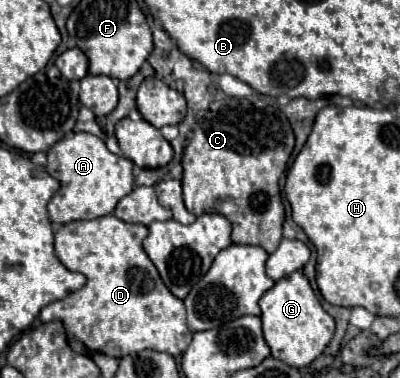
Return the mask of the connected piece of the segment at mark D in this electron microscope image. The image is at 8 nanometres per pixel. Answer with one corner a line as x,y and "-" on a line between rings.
105,215
93,221
73,221
63,225
55,233
55,255
69,271
83,273
87,277
87,283
83,289
69,293
65,299
43,307
39,319
43,323
63,321
65,333
71,341
81,341
87,349
117,359
131,353
139,353
143,349
165,351
175,357
185,353
191,341
191,331
185,323
185,305
165,287
157,267
143,251
143,239
147,235
149,231
145,225
129,225
119,221
115,215

